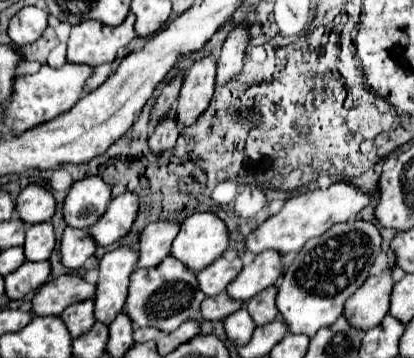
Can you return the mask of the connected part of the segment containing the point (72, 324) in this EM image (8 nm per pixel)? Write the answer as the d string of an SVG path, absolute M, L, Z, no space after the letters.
M83 300L83 302L79 302L79 304L71 304L71 306L61 314L61 320L63 320L63 324L67 326L71 338L83 336L85 332L91 330L91 326L95 324L95 318L93 318L91 308L93 308L91 300Z

